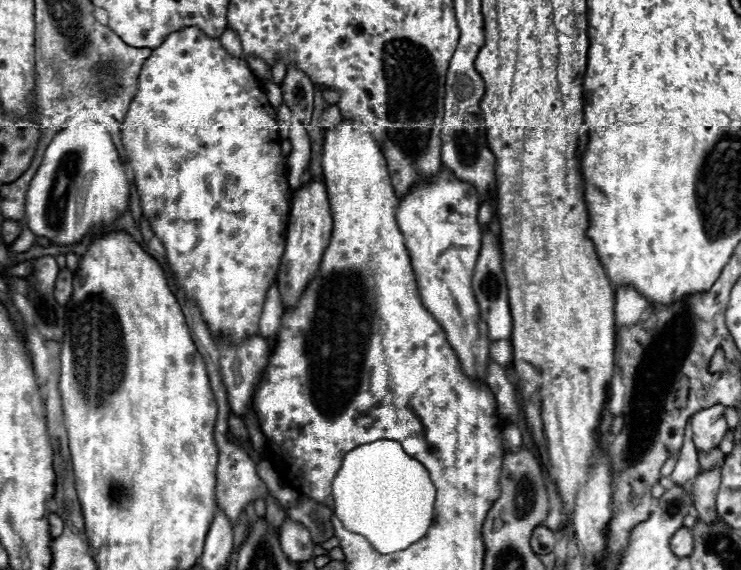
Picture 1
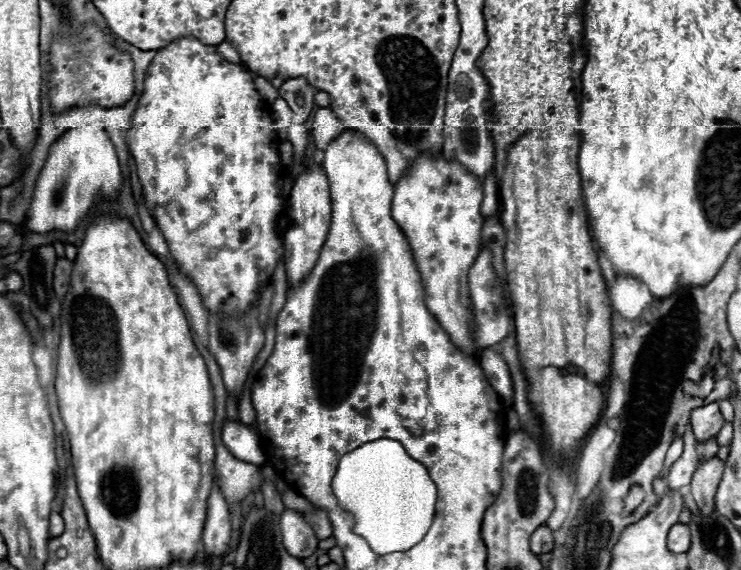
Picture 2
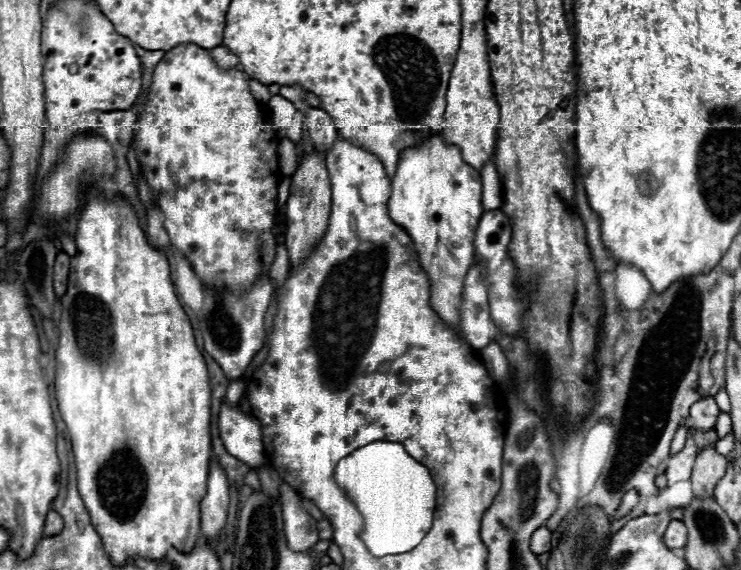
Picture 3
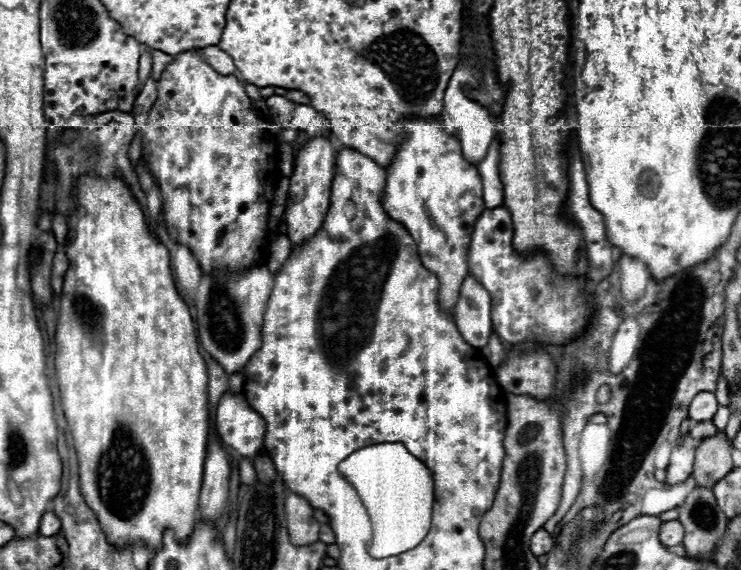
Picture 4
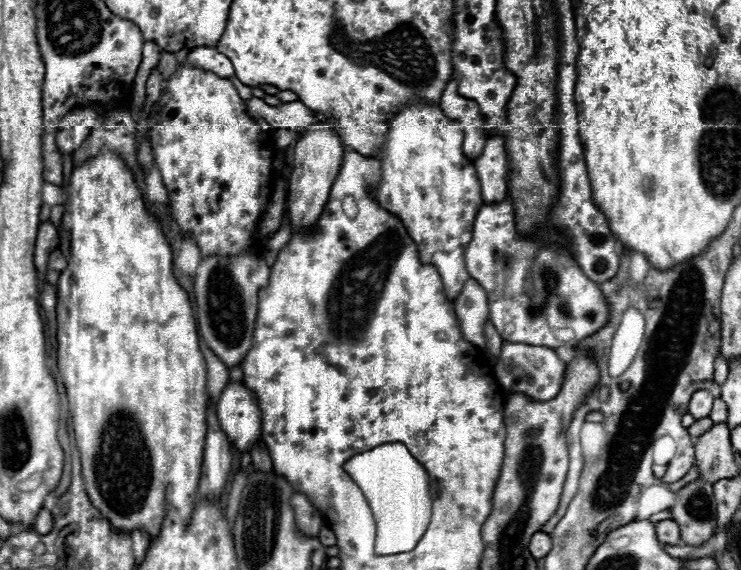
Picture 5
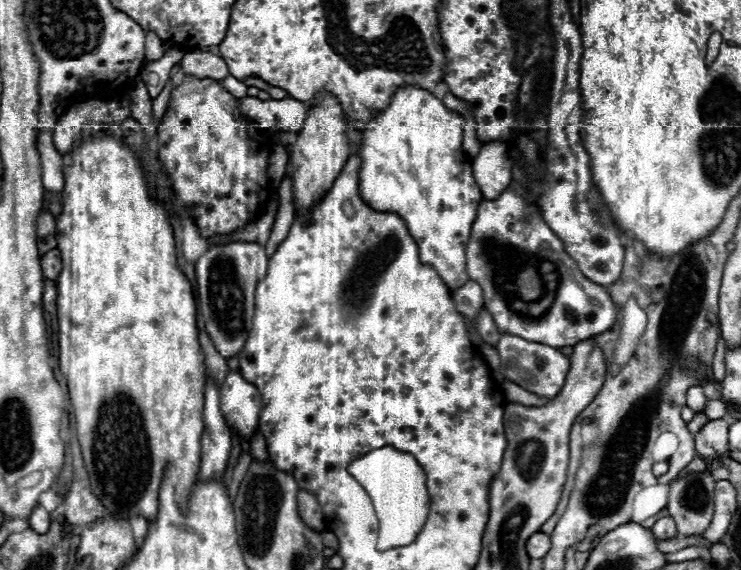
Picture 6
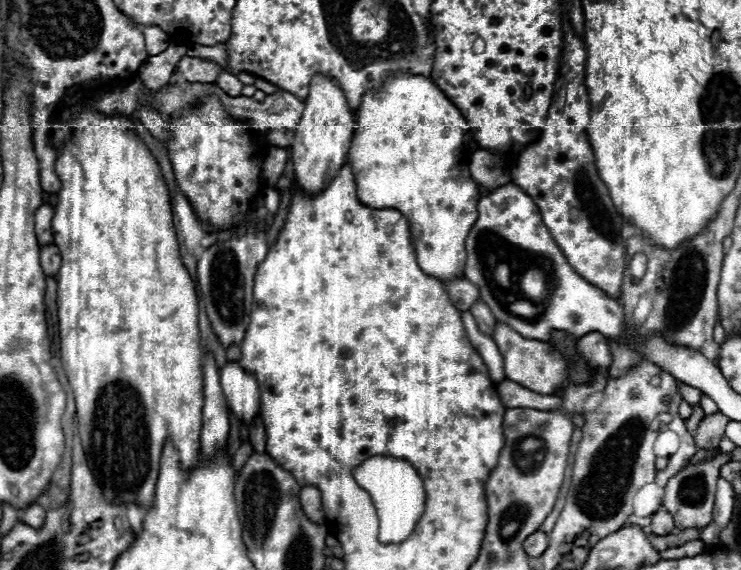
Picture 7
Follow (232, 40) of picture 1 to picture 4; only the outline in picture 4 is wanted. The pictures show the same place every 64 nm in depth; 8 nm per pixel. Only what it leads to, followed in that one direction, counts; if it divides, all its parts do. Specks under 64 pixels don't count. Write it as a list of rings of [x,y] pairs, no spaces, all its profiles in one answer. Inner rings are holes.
[[[208,46],[206,50],[200,50],[200,54],[204,54],[204,58],[208,60],[208,64],[220,72],[220,74],[234,74],[236,66],[230,54],[226,54],[224,50],[220,50],[218,46]]]

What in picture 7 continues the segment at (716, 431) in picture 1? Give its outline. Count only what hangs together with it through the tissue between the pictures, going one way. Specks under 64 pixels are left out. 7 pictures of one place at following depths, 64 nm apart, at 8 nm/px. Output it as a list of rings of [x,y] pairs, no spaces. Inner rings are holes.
[[[680,384],[680,392],[682,392],[682,398],[690,404],[690,406],[698,406],[700,404],[700,398],[702,398],[702,392],[698,388],[692,388],[688,384]]]

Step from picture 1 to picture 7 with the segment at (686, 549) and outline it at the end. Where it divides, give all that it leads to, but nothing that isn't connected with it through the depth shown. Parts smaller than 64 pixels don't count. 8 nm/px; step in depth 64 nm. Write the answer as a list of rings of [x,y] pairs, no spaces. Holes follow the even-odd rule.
[[[658,510],[656,514],[652,514],[652,524],[648,528],[652,534],[656,534],[656,536],[668,536],[668,534],[674,532],[674,528],[676,528],[674,520],[672,520],[672,516],[668,512]]]

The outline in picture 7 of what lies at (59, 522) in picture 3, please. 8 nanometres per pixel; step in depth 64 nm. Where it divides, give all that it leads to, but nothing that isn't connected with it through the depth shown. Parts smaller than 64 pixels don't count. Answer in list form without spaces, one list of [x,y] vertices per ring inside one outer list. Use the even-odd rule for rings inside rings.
[[[32,504],[32,506],[22,514],[22,518],[24,518],[24,524],[40,530],[40,528],[44,526],[44,520],[46,520],[46,510],[44,510],[42,506],[38,506],[38,504]]]

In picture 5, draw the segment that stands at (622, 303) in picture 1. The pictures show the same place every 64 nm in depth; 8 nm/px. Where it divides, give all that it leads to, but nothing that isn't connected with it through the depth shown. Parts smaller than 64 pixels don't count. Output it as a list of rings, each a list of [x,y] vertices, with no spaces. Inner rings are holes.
[[[634,252],[634,254],[630,256],[630,268],[628,268],[630,282],[638,286],[638,284],[640,284],[640,282],[646,278],[648,270],[650,270],[650,264],[648,264],[648,260],[646,260],[646,258],[644,258],[640,252]]]

